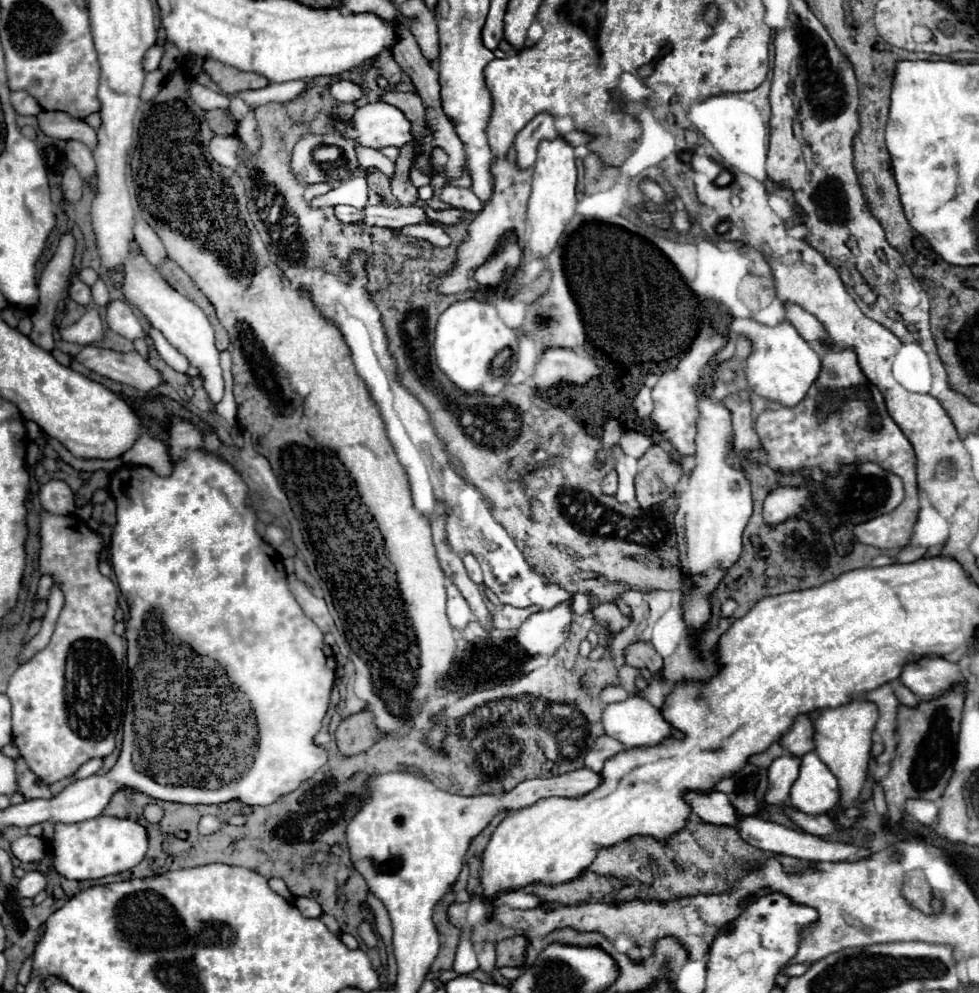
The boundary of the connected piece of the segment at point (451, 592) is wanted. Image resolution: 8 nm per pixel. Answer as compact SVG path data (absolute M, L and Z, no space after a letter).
M453 582L447 584L447 616L453 628L465 628L473 620L473 612L467 600L461 596L459 588Z

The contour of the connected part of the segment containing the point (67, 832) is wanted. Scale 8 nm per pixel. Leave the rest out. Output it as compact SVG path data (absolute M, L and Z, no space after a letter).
M99 816L85 822L55 824L55 836L51 838L51 842L45 840L45 846L49 850L49 856L53 850L51 864L57 874L65 876L67 880L89 880L119 874L143 862L149 850L149 836L145 832L145 826L137 820Z

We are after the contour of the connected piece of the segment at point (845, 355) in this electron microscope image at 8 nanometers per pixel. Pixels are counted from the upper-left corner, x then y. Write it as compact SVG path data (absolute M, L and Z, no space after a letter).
M837 346L827 348L821 360L821 376L803 402L793 408L765 410L759 414L755 430L769 454L769 466L783 472L799 470L805 478L811 478L821 470L827 476L835 476L843 462L855 464L869 460L897 474L905 484L905 500L893 512L859 524L855 536L861 544L871 544L875 548L903 548L909 544L919 516L915 452L907 436L887 414L881 392L863 376L853 350L841 350Z

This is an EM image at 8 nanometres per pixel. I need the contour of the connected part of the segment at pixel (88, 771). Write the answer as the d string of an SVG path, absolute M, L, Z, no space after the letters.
M91 758L89 762L85 762L85 764L75 772L75 776L77 776L77 778L81 778L81 776L91 776L91 774L95 774L95 772L101 768L101 764L103 764L101 758Z

